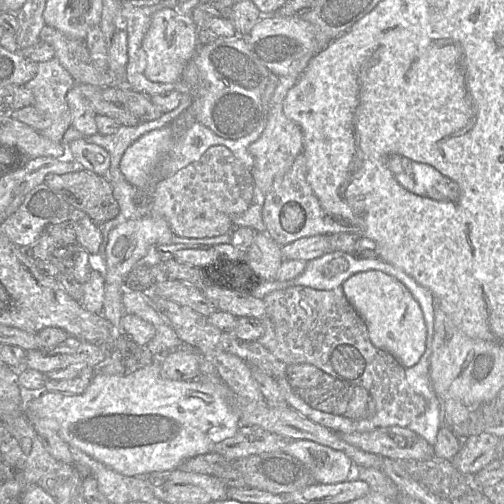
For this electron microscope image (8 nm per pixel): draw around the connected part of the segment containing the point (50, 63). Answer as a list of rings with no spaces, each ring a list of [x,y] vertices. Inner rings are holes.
[[[57,58],[38,63],[35,77],[25,84],[34,96],[34,106],[49,118],[49,126],[40,131],[60,143],[71,125],[71,112],[66,95],[76,82]]]

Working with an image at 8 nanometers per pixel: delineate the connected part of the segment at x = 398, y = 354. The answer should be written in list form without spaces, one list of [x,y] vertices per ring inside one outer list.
[[[378,270],[356,273],[341,287],[348,302],[364,320],[371,343],[392,355],[402,367],[414,366],[425,350],[426,325],[410,291],[396,278]]]

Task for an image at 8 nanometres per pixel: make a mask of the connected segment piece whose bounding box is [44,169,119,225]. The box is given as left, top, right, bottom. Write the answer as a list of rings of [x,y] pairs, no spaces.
[[[82,169],[67,174],[48,174],[47,186],[58,192],[72,207],[85,212],[101,225],[119,214],[119,205],[106,177]]]

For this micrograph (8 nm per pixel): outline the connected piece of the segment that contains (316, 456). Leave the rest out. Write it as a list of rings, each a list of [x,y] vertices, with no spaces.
[[[293,440],[282,452],[302,462],[318,484],[345,482],[352,473],[353,462],[346,454],[313,441]]]

